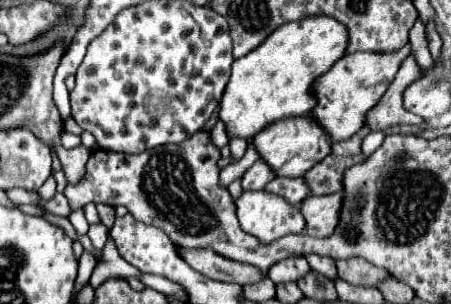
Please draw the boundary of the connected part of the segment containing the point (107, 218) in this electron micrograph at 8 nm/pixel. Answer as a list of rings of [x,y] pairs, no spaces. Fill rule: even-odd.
[[[106,204],[96,205],[101,222],[110,229],[116,219],[115,208]]]

